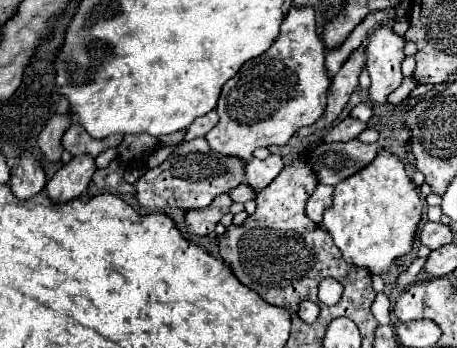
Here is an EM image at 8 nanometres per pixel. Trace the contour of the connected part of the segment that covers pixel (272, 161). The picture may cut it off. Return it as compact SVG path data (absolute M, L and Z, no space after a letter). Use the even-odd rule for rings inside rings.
M271 154L265 160L251 158L249 162L245 162L245 178L253 188L265 188L273 178L279 176L283 168L283 158L277 154Z

